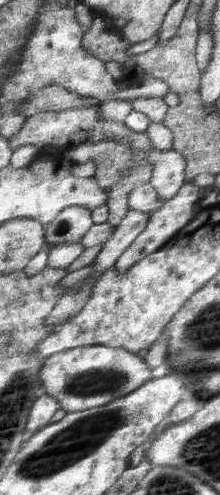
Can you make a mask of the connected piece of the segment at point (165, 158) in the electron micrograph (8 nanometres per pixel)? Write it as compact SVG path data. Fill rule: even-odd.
M149 150L149 161L153 162L153 176L149 182L156 191L158 200L166 202L182 188L185 180L185 158L177 151Z

